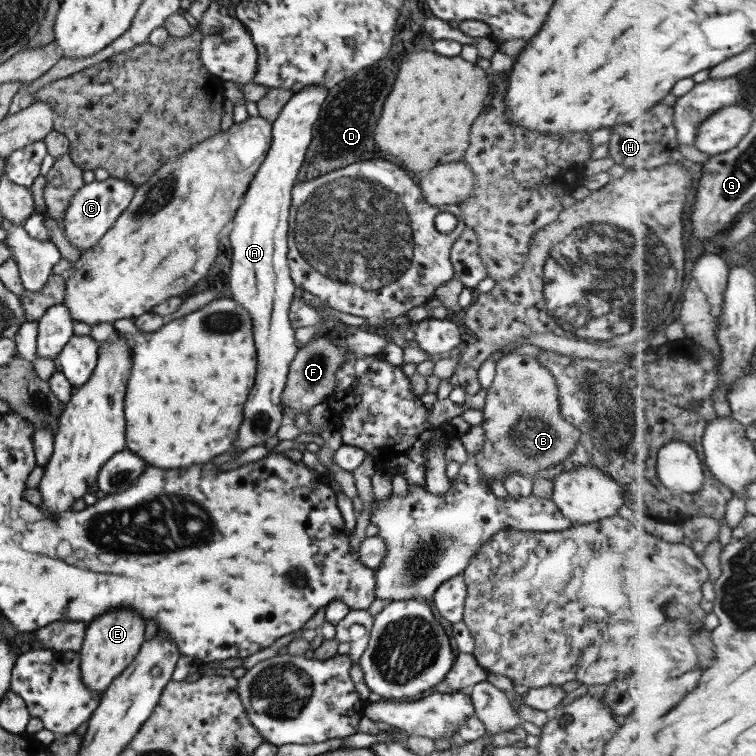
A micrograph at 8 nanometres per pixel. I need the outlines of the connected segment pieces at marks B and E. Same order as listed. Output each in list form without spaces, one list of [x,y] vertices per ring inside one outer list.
[[[507,354],[499,358],[495,364],[495,376],[486,389],[484,406],[480,408],[484,432],[483,446],[471,457],[475,461],[477,472],[482,481],[490,486],[492,482],[502,482],[510,472],[518,472],[523,476],[534,478],[540,470],[546,470],[563,462],[573,447],[578,444],[580,432],[563,420],[558,403],[558,392],[553,376],[543,368],[539,361],[529,354]]]
[[[109,610],[88,623],[78,650],[80,677],[86,687],[101,694],[138,653],[145,634],[144,618],[131,610]]]

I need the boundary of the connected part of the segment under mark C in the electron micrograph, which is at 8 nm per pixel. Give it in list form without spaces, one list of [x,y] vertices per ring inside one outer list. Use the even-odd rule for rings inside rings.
[[[109,176],[103,181],[83,183],[78,188],[60,216],[63,236],[79,252],[89,250],[111,228],[117,217],[126,209],[133,196],[135,186],[125,179]]]

